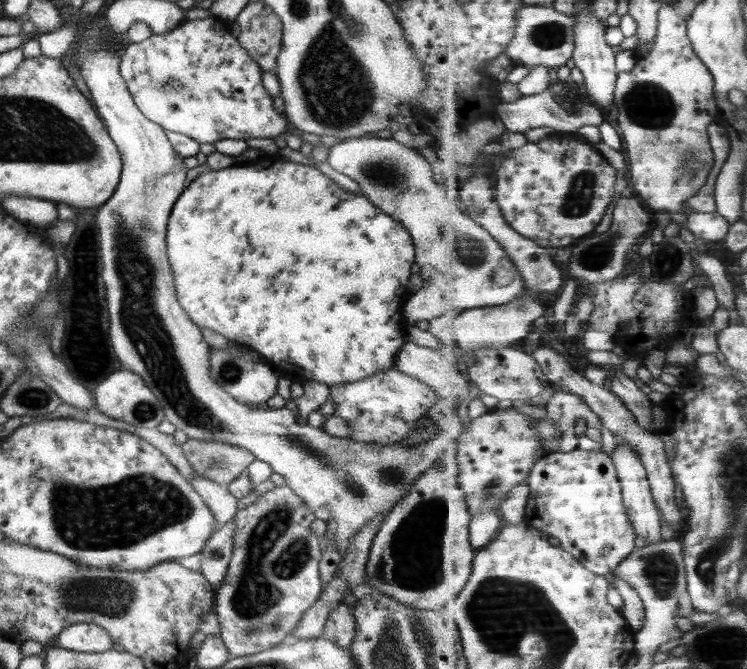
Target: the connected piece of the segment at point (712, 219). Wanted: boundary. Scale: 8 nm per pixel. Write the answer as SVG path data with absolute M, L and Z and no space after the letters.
M694 212L688 215L686 227L705 241L724 240L731 229L730 221L718 212Z

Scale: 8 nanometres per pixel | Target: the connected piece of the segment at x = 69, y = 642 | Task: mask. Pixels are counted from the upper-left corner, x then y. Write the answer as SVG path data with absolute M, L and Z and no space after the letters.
M94 623L71 624L56 637L55 644L76 652L104 652L113 644L112 636Z

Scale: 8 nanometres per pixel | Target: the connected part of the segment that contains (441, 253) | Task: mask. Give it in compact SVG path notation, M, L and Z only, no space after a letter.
M368 134L360 138L345 139L344 141L331 146L329 149L330 152L328 153L327 159L328 164L330 164L336 172L346 174L346 176L349 176L352 180L358 182L361 188L360 193L384 214L397 220L398 223L402 223L402 226L406 228L412 237L415 248L416 284L412 293L406 298L402 308L402 312L406 315L406 325L424 325L436 331L439 330L439 327L443 322L453 321L458 314L468 311L471 308L500 307L505 304L513 303L514 300L521 299L522 296L526 296L528 285L526 285L525 276L522 275L522 271L518 269L517 264L514 263L513 258L510 257L505 245L496 239L489 230L486 230L482 224L477 220L474 220L463 206L460 190L461 174L458 174L458 172L463 170L460 164L447 164L444 158L436 155L430 150L416 150L406 147L395 139L390 138L388 134Z

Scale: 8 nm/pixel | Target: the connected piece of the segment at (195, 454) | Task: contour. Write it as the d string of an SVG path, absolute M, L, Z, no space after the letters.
M190 438L182 449L197 476L222 487L227 487L241 475L248 475L249 464L257 460L244 448L218 441Z

